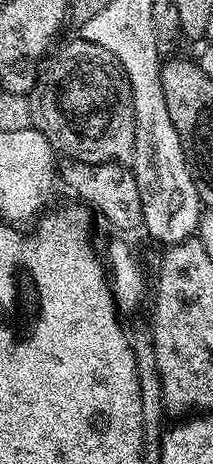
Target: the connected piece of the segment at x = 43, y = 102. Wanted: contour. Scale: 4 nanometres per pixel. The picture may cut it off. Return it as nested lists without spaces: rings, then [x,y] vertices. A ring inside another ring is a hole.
[[[92,39],[70,41],[60,49],[49,58],[48,64],[41,70],[40,88],[33,102],[33,128],[40,130],[50,140],[55,154],[71,161],[97,165],[105,161],[133,162],[134,108],[126,73],[120,67],[116,55],[112,55],[112,51],[104,51],[104,47],[100,47]]]

